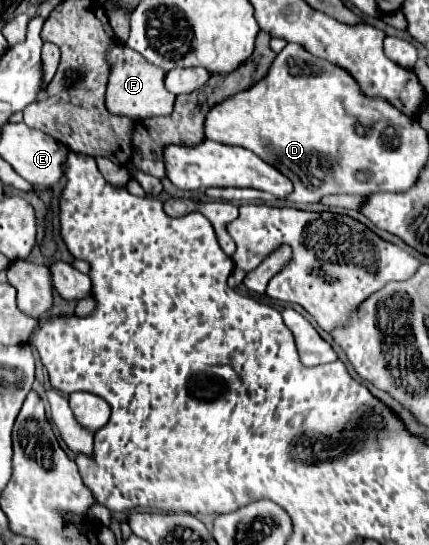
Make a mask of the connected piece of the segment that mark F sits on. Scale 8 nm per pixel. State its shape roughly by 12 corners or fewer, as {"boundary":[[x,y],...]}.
{"boundary":[[125,44],[109,52],[107,110],[169,116],[165,72]]}

